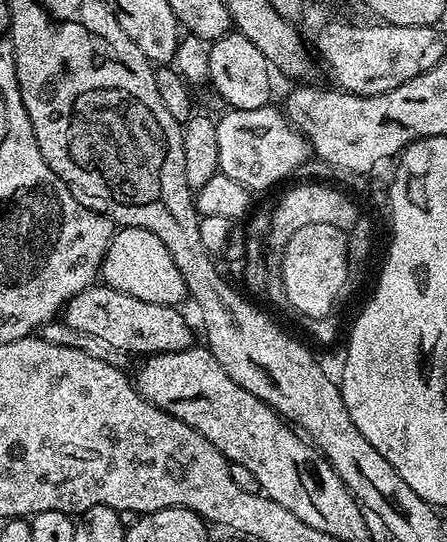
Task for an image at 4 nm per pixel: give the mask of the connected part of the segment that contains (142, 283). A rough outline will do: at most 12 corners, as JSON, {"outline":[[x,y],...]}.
{"outline":[[120,227],[101,280],[141,302],[189,296],[165,242]]}

